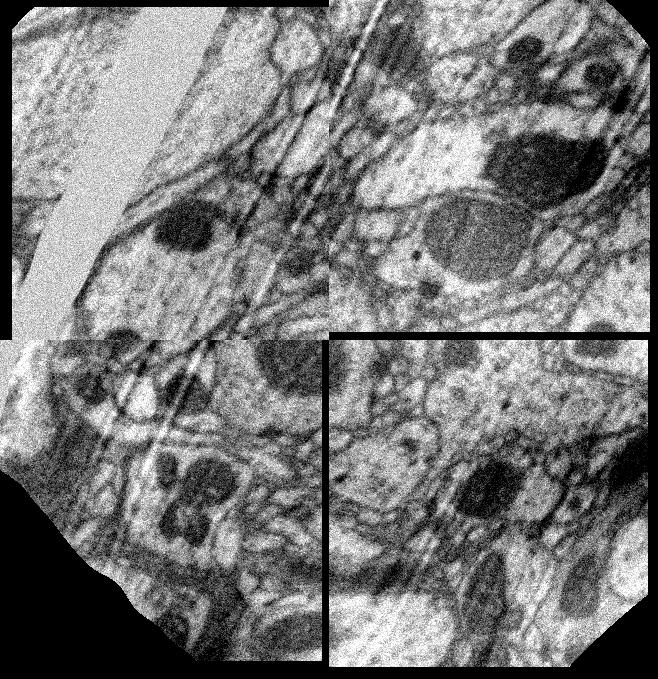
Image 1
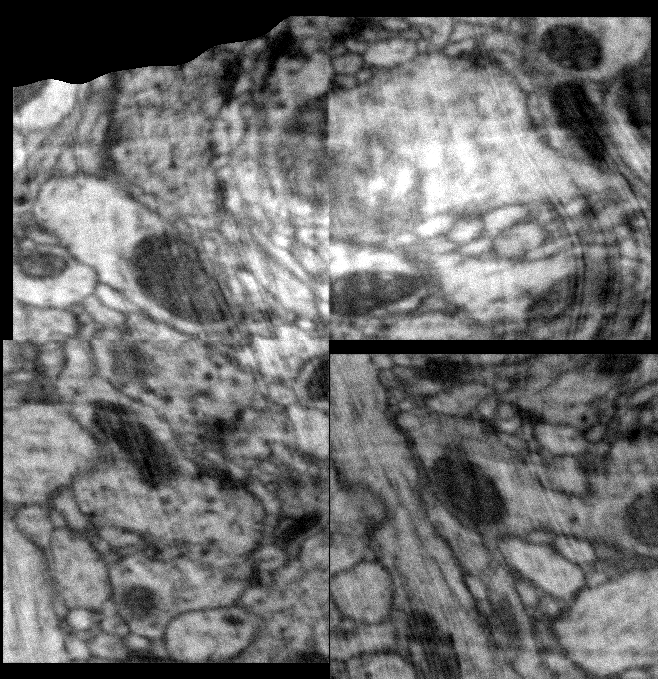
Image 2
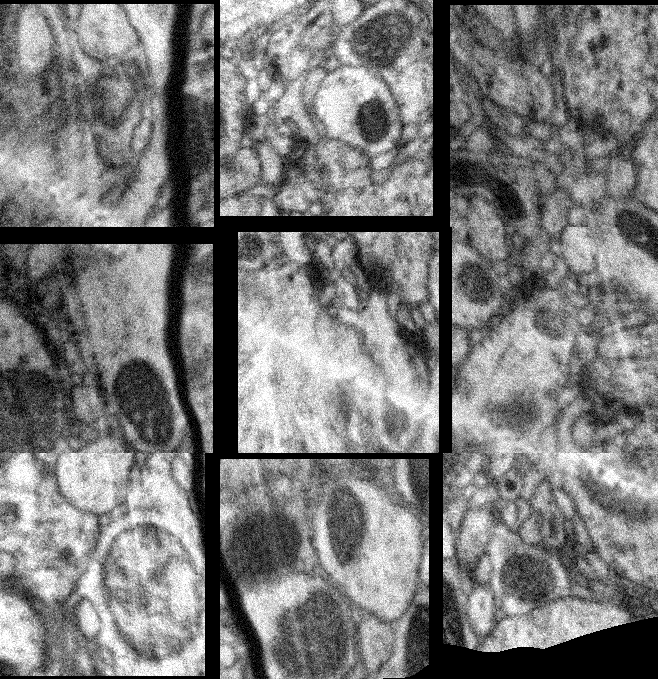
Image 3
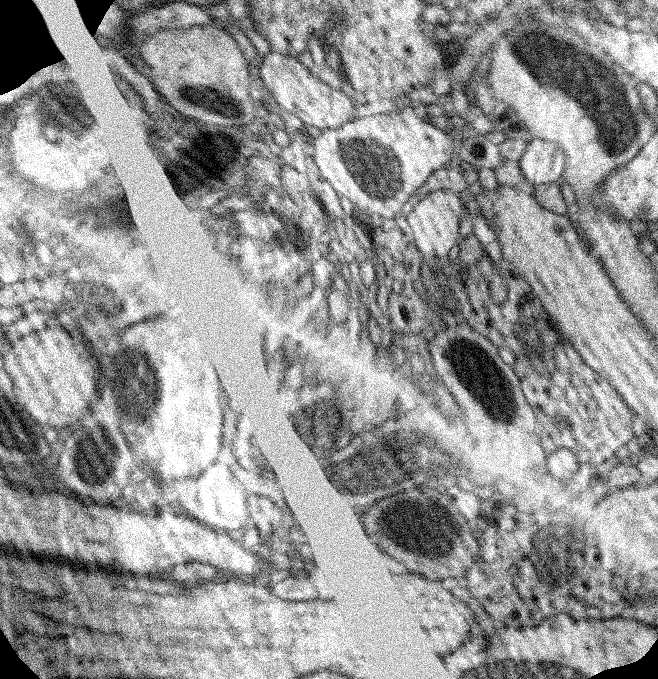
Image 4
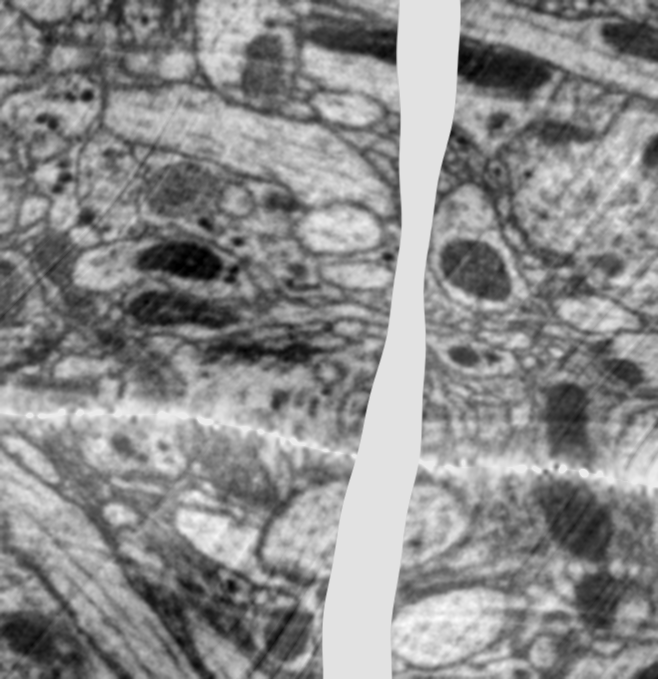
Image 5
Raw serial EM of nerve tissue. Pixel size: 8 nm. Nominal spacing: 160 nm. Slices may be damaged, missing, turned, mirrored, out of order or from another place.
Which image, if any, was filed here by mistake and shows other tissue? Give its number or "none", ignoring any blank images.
1

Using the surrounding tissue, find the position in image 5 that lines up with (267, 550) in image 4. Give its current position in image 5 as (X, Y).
(107, 486)

